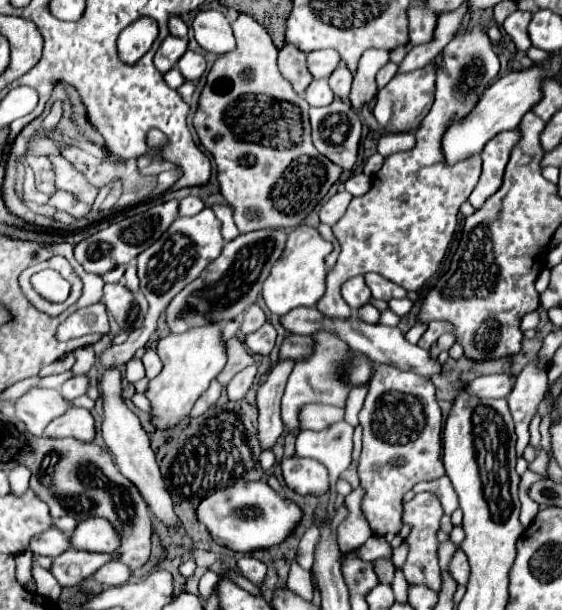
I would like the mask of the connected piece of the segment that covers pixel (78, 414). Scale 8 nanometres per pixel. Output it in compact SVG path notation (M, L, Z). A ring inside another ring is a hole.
M71 406L65 416L59 416L45 428L45 436L51 438L77 438L81 442L93 442L95 438L95 420L93 414L85 408Z

